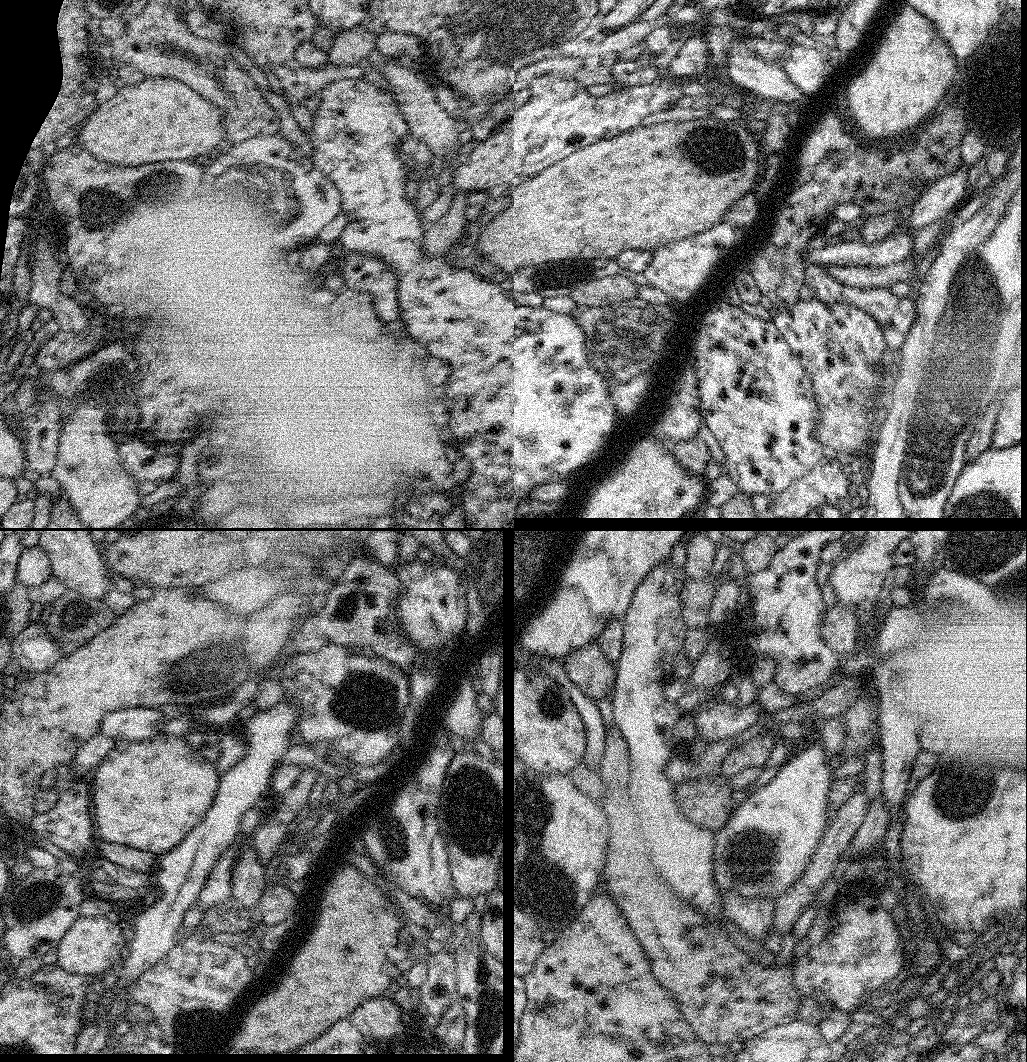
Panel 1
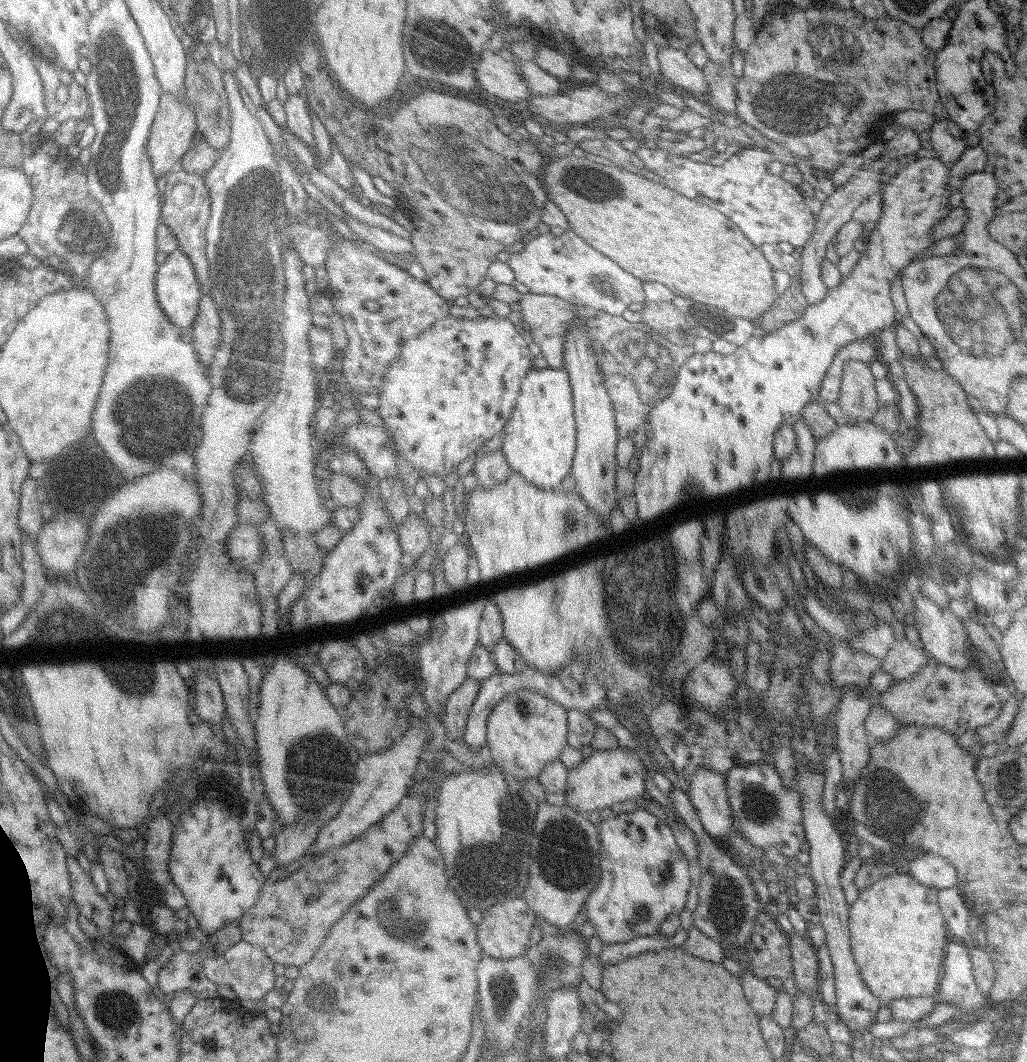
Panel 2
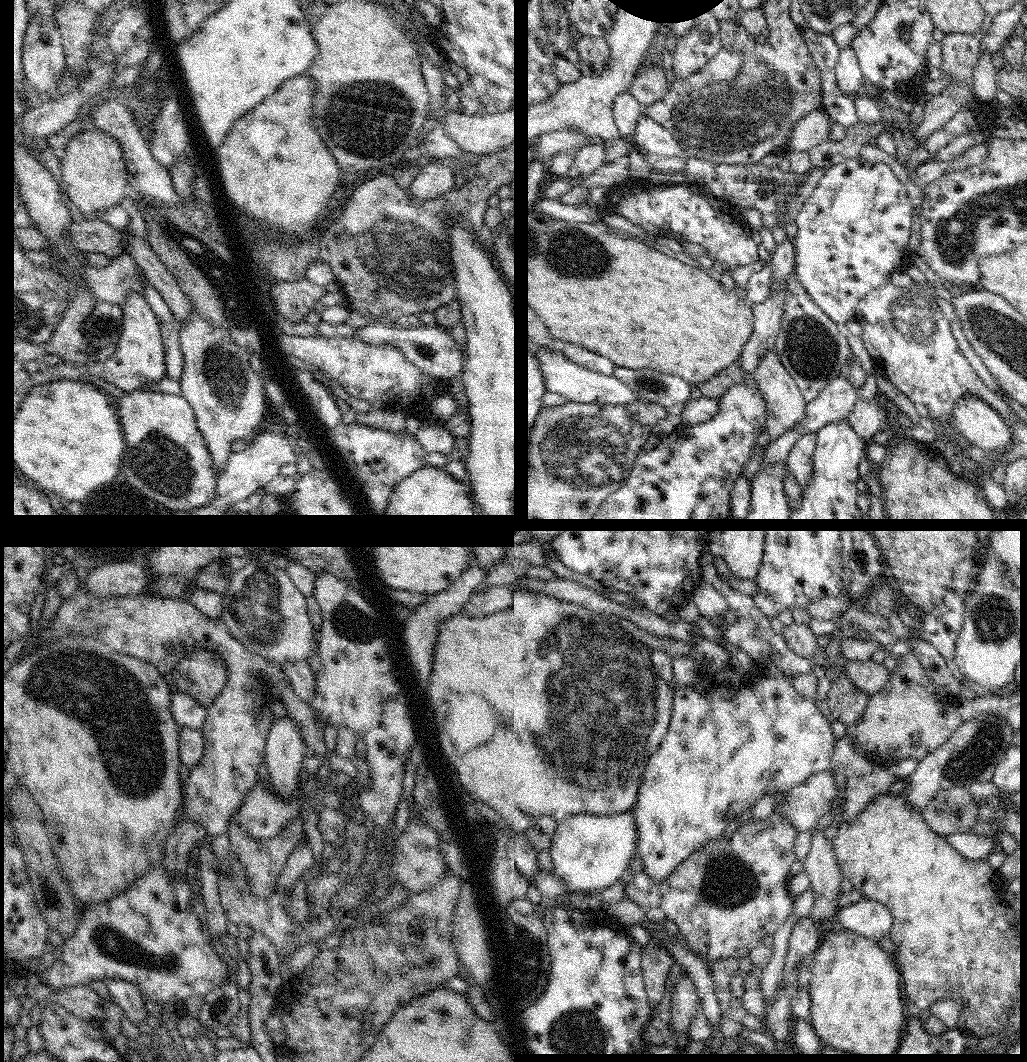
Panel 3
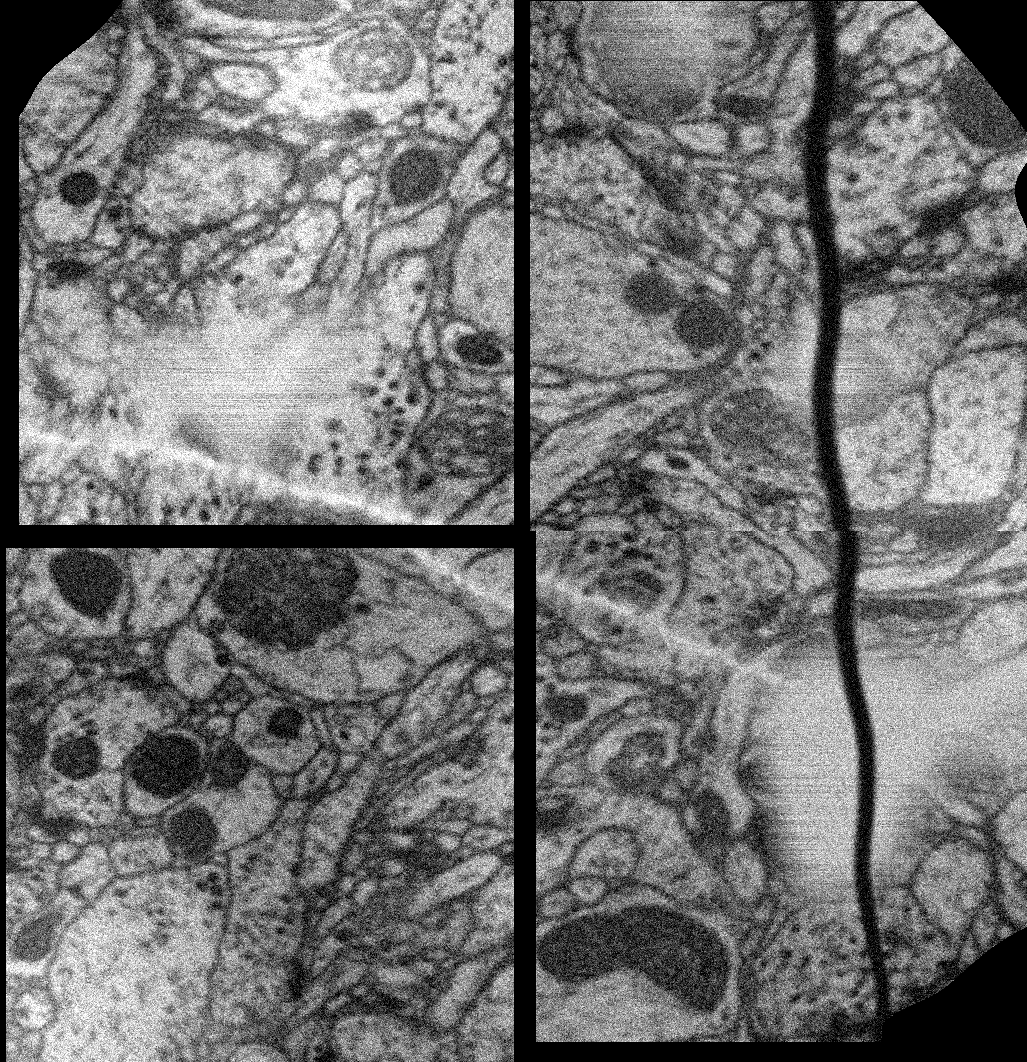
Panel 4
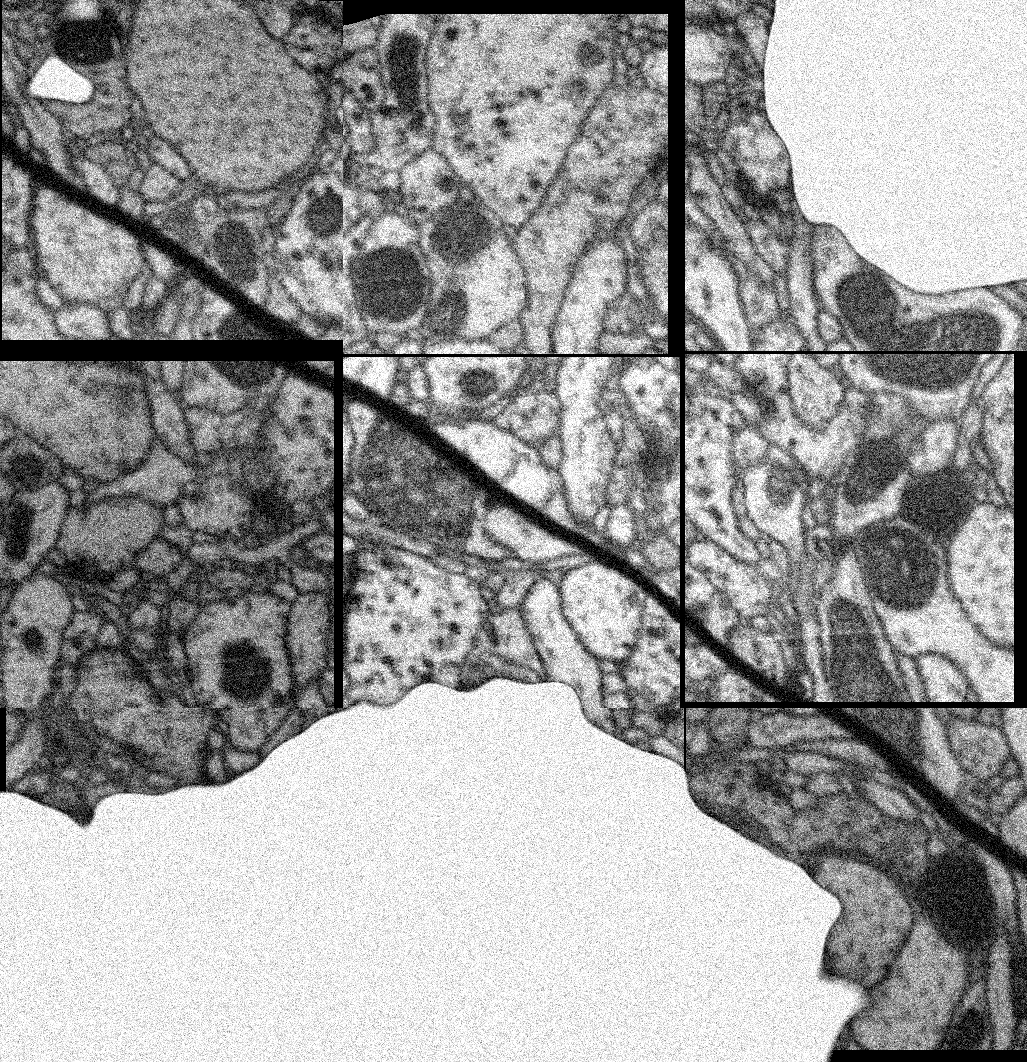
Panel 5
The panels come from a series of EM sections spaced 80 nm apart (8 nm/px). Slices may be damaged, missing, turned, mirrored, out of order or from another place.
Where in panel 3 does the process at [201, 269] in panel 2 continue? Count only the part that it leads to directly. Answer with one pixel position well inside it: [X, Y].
[112, 284]

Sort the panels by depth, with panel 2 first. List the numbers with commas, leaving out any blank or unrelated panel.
2, 1, 5, 4, 3

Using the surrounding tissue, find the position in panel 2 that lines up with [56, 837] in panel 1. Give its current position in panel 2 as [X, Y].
[966, 1011]

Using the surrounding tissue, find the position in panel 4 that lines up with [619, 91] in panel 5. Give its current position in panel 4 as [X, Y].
[228, 1023]

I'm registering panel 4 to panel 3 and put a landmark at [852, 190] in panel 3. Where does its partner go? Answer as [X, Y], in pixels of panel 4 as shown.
[505, 17]

